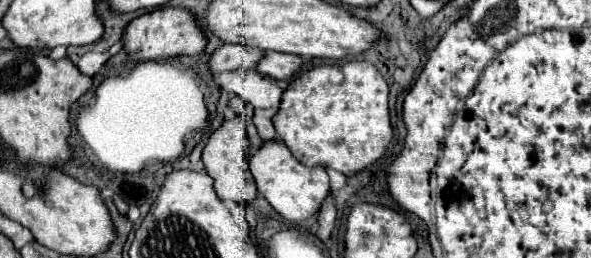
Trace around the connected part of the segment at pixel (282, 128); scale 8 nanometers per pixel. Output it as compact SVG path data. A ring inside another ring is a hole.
M349 61L343 65L323 65L311 71L299 73L287 91L283 93L279 113L273 117L277 139L283 141L289 151L309 167L331 167L341 171L345 177L355 177L363 169L371 167L381 159L391 145L393 127L387 109L389 87L375 65L367 61Z

